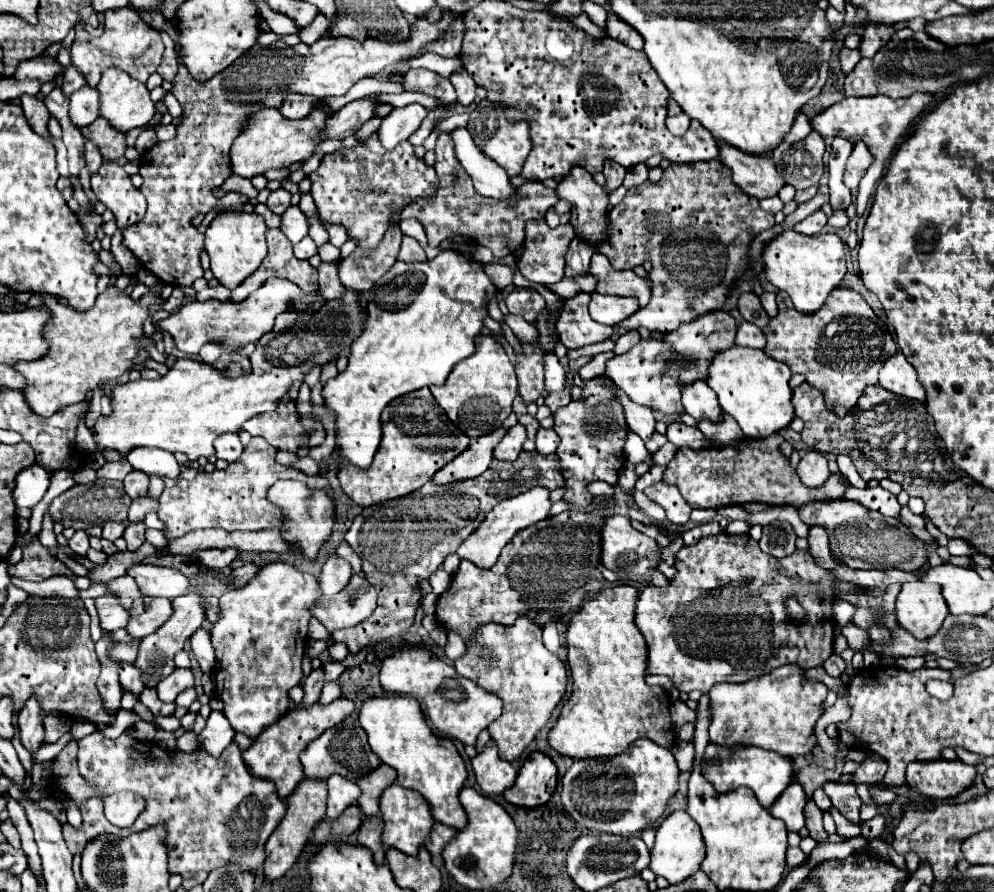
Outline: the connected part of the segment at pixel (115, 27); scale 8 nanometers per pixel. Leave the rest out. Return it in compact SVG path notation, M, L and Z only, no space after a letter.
M131 7L105 11L103 13L103 33L99 37L93 37L85 29L85 21L79 19L75 25L75 41L71 45L73 65L79 67L79 71L87 75L89 85L97 85L101 79L101 73L109 67L119 67L121 71L145 83L147 77L157 71L163 51L165 51L165 45L161 41L161 35L155 29L151 29L141 19L141 15Z

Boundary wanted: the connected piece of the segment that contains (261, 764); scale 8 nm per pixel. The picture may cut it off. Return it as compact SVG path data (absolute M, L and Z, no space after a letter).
M339 697L329 705L321 705L321 703L313 703L311 707L297 705L295 709L287 711L287 715L283 715L283 719L279 719L279 723L273 723L271 727L267 727L253 741L253 745L247 751L243 751L243 759L249 767L249 771L255 777L271 779L279 787L279 795L287 797L303 781L303 765L299 761L301 751L309 745L309 741L317 739L325 729L335 727L341 721L345 721L353 711L355 711L355 703L345 697Z

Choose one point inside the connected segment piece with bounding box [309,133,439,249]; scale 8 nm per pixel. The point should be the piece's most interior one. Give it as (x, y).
(360, 188)

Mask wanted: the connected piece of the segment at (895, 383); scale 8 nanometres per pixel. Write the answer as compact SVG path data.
M895 353L885 361L883 369L879 371L879 385L907 399L915 399L915 401L925 399L925 389L917 381L917 373L913 365L901 353Z

